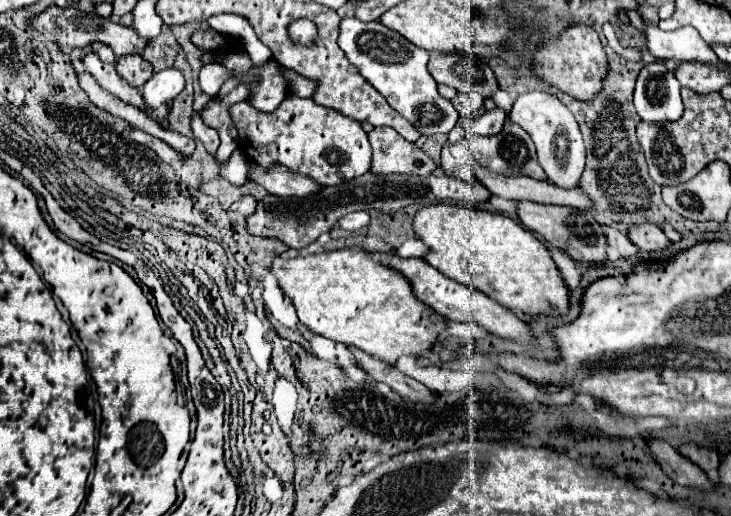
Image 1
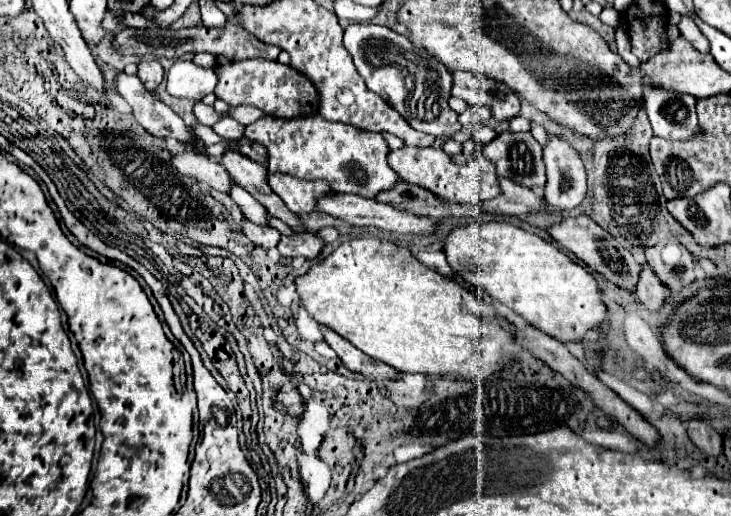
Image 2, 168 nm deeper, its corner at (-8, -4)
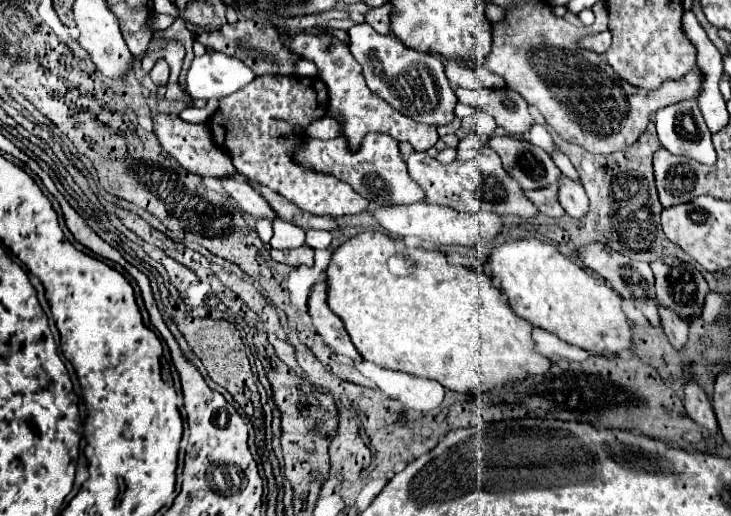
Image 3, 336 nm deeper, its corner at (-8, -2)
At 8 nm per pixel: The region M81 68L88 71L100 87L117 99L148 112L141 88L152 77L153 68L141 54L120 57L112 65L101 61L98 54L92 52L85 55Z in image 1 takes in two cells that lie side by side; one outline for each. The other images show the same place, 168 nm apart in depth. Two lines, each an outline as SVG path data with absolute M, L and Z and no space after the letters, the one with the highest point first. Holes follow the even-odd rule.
M92 52L85 55L81 62L81 68L88 71L100 87L109 91L109 93L117 97L117 99L141 111L148 112L141 90L129 85L128 81L125 81L125 79L118 74L115 64L112 65L101 61L98 54Z
M132 54L118 58L115 63L118 74L132 87L141 90L142 86L153 75L152 64L141 57L141 54Z

